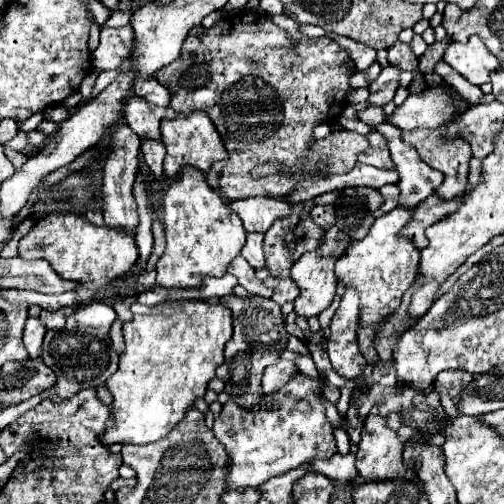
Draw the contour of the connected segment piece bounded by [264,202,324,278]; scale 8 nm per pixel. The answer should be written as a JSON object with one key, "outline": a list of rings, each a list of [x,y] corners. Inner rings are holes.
{"outline":[[[298,202],[292,206],[292,214],[280,218],[272,228],[266,232],[264,238],[264,254],[266,254],[266,268],[270,270],[272,278],[288,278],[292,264],[304,254],[312,252],[320,246],[320,240],[324,236],[324,230],[314,224],[310,216],[310,202]]]}

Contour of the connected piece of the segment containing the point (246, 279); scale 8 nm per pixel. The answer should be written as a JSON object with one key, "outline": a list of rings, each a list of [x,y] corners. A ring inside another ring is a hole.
{"outline":[[[238,256],[238,258],[230,264],[228,272],[230,272],[232,276],[236,276],[236,278],[238,278],[238,284],[244,286],[244,288],[246,288],[248,292],[252,292],[253,295],[262,296],[264,298],[271,298],[273,296],[274,291],[270,290],[270,288],[266,288],[266,286],[256,278],[254,268],[252,268],[242,256]]]}

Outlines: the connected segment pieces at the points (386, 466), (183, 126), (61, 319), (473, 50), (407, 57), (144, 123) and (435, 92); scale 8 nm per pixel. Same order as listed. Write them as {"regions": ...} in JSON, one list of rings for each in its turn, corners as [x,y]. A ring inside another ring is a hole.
{"regions":[[[[374,406],[364,422],[364,430],[362,430],[362,440],[358,444],[358,452],[356,452],[356,470],[364,480],[396,480],[396,478],[410,478],[412,472],[404,468],[404,460],[402,460],[402,452],[404,452],[404,444],[398,440],[398,434],[392,432],[386,426],[386,420],[378,414],[378,406]]],[[[194,112],[184,120],[164,120],[162,122],[162,142],[166,148],[164,172],[168,178],[176,178],[184,166],[194,166],[202,172],[208,172],[210,166],[218,160],[226,160],[228,152],[216,132],[214,124],[204,116],[204,112]]],[[[60,308],[56,312],[48,312],[48,310],[42,310],[40,314],[40,320],[42,324],[48,328],[48,330],[62,330],[64,324],[66,324],[66,318],[72,314],[72,308]]],[[[472,36],[466,44],[450,42],[444,54],[444,62],[448,62],[456,72],[476,86],[490,82],[490,72],[500,68],[496,56],[490,54],[484,42],[476,36]]],[[[396,42],[388,50],[388,62],[398,66],[398,68],[402,68],[402,70],[408,70],[408,72],[416,72],[418,70],[418,58],[412,54],[410,46],[402,44],[402,42]]],[[[138,96],[126,102],[124,114],[128,126],[140,136],[140,140],[160,140],[160,122],[164,118],[176,118],[172,108],[156,108]]],[[[442,84],[428,88],[422,94],[410,94],[400,108],[394,110],[386,120],[402,130],[414,128],[438,128],[452,120],[456,108],[450,86]],[[432,98],[432,100],[430,100]]]]}

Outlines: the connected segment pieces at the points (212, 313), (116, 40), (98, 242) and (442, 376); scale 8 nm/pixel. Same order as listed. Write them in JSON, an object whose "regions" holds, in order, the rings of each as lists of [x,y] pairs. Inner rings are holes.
{"regions":[[[[170,302],[168,306],[156,306],[160,314],[152,314],[152,316],[134,316],[132,322],[126,322],[122,326],[122,332],[124,332],[124,352],[120,354],[120,366],[118,366],[118,372],[114,372],[112,378],[108,378],[104,384],[106,388],[110,390],[112,394],[112,414],[114,414],[114,426],[108,428],[104,434],[102,434],[102,444],[104,446],[110,446],[110,444],[150,444],[150,442],[156,442],[160,438],[164,438],[184,416],[186,412],[194,406],[194,402],[198,398],[202,398],[206,394],[206,388],[208,388],[208,382],[214,378],[214,372],[216,368],[224,362],[224,346],[226,342],[232,338],[232,314],[228,314],[228,310],[218,304],[218,306],[208,306],[204,302],[182,302],[182,306],[178,306],[176,302]]],[[[132,26],[120,28],[102,28],[100,46],[92,54],[92,64],[100,70],[116,70],[132,52]]],[[[50,214],[40,218],[34,228],[20,240],[20,258],[46,260],[54,272],[64,278],[78,282],[76,302],[88,302],[102,286],[110,280],[126,276],[138,260],[136,242],[126,232],[116,232],[108,226],[92,226],[80,214]]],[[[447,369],[440,372],[434,379],[434,384],[438,393],[443,388],[451,389],[454,386],[467,386],[474,381],[473,374],[461,370]]]]}

